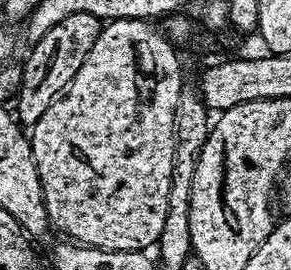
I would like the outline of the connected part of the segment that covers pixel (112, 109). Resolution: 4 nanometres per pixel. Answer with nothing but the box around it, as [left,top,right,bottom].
[31,17,183,251]

